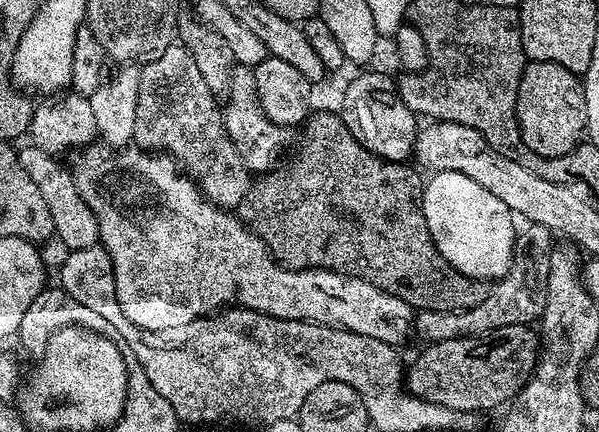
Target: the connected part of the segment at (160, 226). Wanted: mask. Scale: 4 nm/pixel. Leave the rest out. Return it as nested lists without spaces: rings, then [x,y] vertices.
[[[94,143],[89,147],[83,148],[75,157],[78,158],[75,159],[74,165],[72,164],[74,186],[80,195],[80,199],[92,211],[92,215],[96,215],[98,240],[112,259],[114,290],[118,300],[118,309],[122,312],[123,318],[127,322],[130,320],[136,328],[147,329],[150,333],[166,333],[169,329],[185,330],[200,317],[219,312],[227,307],[237,307],[240,309],[254,309],[257,313],[272,315],[278,319],[314,321],[318,325],[333,325],[335,329],[347,329],[356,335],[368,335],[368,339],[380,339],[384,343],[395,347],[402,347],[402,344],[406,341],[406,336],[411,336],[416,310],[408,303],[404,303],[404,299],[396,299],[396,295],[388,295],[380,287],[376,287],[359,277],[351,277],[349,273],[334,273],[330,269],[287,269],[270,252],[270,248],[242,222],[241,216],[221,209],[219,205],[213,205],[202,194],[201,189],[198,187],[198,182],[169,153],[165,151],[147,151],[137,147],[107,151],[101,144]]]

